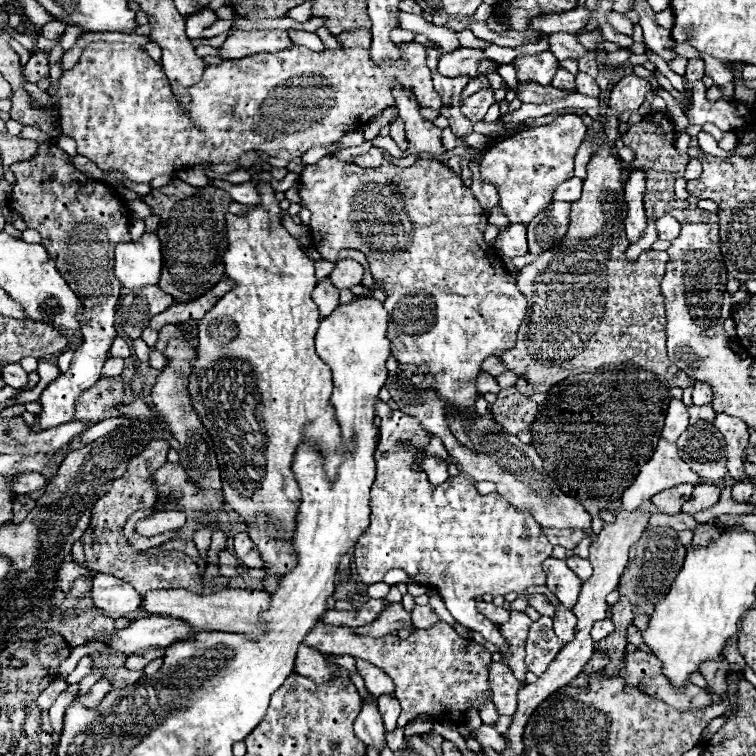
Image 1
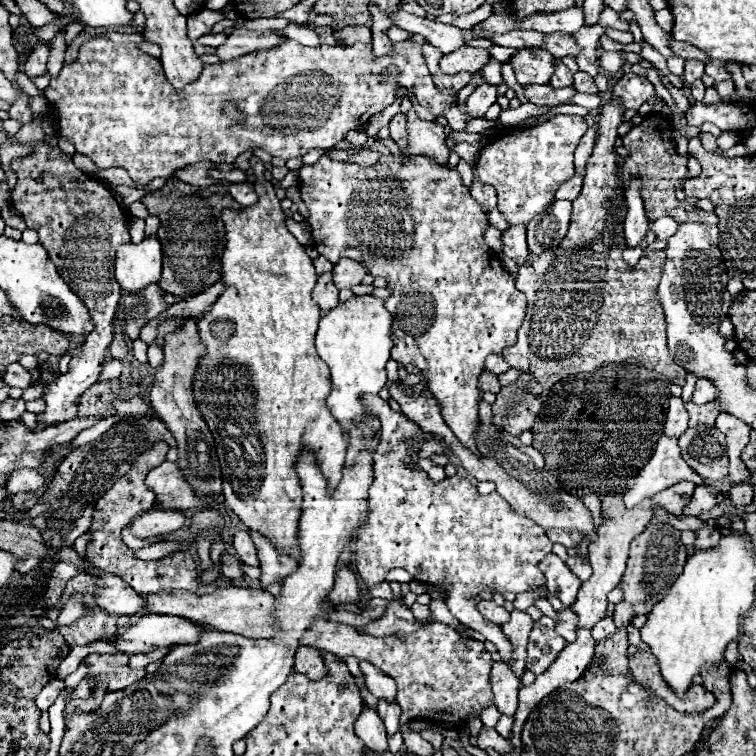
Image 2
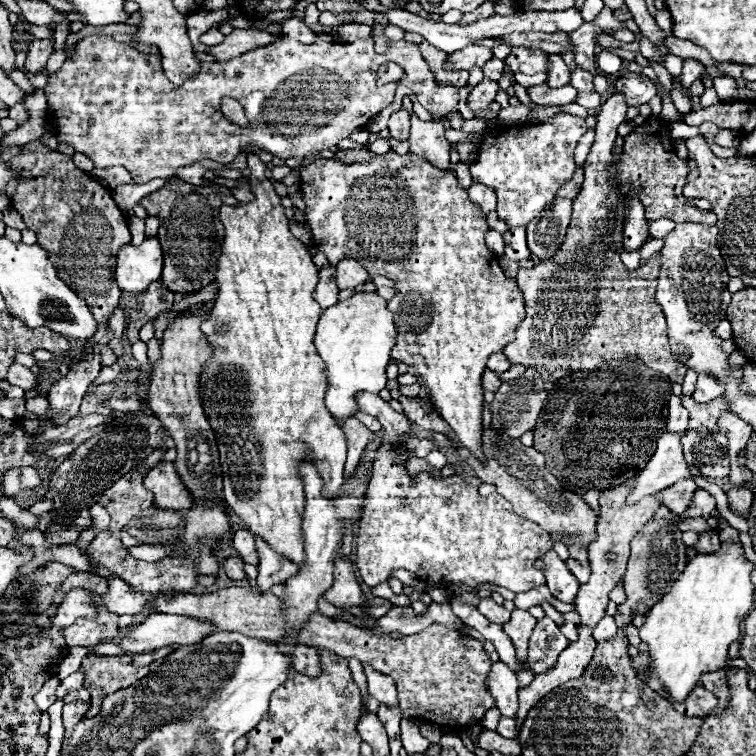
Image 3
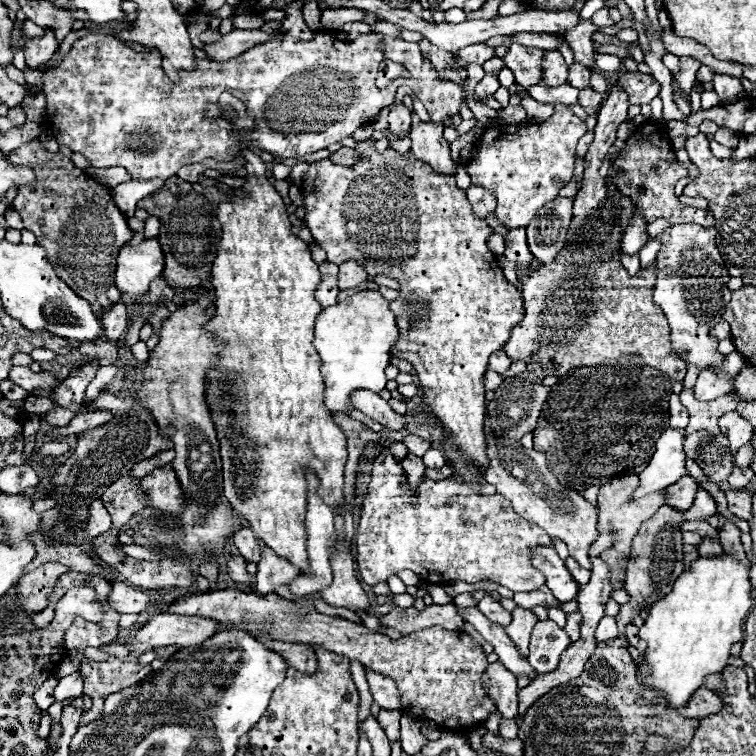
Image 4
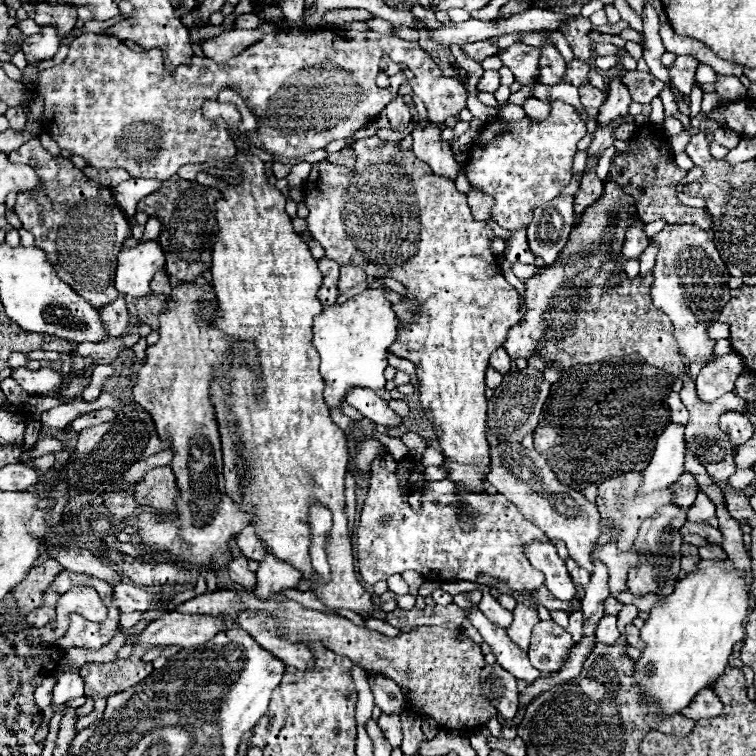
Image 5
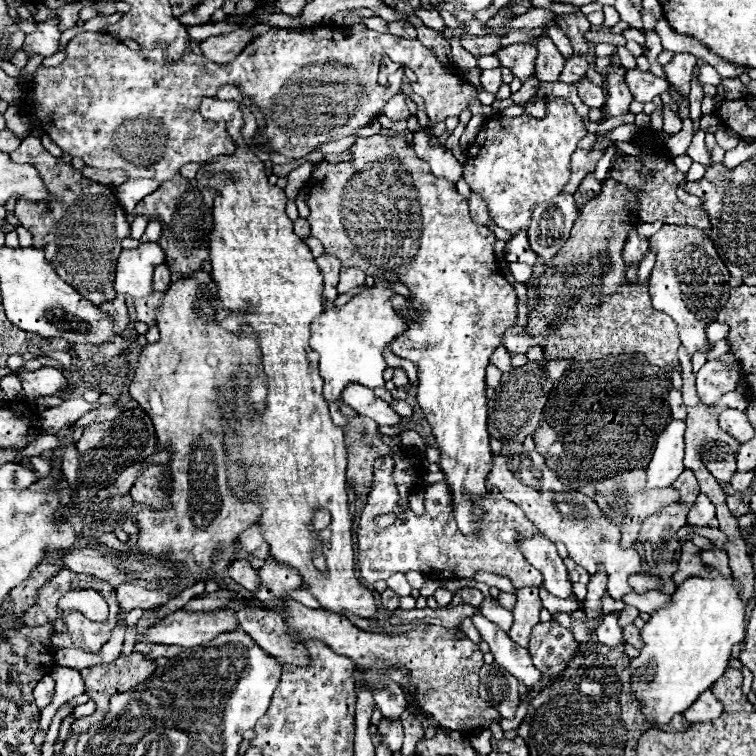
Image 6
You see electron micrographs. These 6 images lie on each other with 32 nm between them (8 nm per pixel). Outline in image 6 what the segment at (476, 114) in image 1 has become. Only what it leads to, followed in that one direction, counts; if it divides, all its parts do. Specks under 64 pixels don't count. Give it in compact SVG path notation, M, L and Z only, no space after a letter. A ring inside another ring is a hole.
M494 68L494 70L482 70L482 76L480 76L480 86L482 86L482 90L496 94L498 88L500 88L500 84L502 84L500 68Z

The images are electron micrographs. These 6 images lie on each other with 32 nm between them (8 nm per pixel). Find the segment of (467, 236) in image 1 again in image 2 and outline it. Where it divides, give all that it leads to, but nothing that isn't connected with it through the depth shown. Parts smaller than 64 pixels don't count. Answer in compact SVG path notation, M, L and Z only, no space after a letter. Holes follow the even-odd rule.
M322 156L316 164L312 166L302 166L300 174L300 198L306 202L308 210L310 210L310 232L312 232L312 240L314 240L314 248L328 258L332 264L336 264L340 260L340 252L346 248L356 248L364 254L364 266L368 268L368 272L374 278L386 278L388 288L392 290L392 298L388 298L384 302L386 310L390 310L392 318L394 318L394 346L392 346L392 358L396 362L402 362L406 366L416 366L424 378L428 378L428 390L438 398L438 402L442 404L442 416L446 420L446 424L450 426L450 430L454 432L454 436L472 452L476 452L476 442L474 442L474 432L476 432L476 424L478 424L478 402L482 398L482 392L478 390L478 376L484 370L484 360L490 354L500 354L506 346L514 344L516 332L524 320L524 312L526 312L526 296L516 290L514 286L514 278L502 268L500 260L496 258L496 254L484 244L484 232L488 228L488 218L486 212L482 210L482 206L478 206L478 202L474 202L474 198L470 196L470 190L466 186L462 186L462 180L458 176L456 170L438 166L434 160L424 158L424 156L412 156L410 164L400 164L404 158L396 158L396 156L382 156L380 162L376 166L358 166L358 164L350 164L350 162L338 162L332 160L328 156Z

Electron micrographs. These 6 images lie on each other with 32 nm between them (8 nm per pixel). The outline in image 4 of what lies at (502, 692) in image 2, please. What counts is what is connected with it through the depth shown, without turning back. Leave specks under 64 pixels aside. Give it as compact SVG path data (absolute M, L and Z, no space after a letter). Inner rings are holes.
M494 662L484 672L482 684L486 694L494 700L502 718L516 718L518 714L518 686L516 676L510 674L500 662Z

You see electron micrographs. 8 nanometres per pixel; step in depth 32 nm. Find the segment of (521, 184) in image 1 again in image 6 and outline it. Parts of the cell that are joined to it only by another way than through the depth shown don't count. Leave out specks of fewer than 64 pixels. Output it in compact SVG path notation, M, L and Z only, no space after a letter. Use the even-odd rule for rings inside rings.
M562 98L548 102L548 116L542 120L528 114L520 118L494 116L482 124L474 144L468 148L464 180L472 192L488 200L490 216L500 228L512 234L526 230L534 208L558 196L568 184L570 158L584 136L584 120L574 112L574 106Z

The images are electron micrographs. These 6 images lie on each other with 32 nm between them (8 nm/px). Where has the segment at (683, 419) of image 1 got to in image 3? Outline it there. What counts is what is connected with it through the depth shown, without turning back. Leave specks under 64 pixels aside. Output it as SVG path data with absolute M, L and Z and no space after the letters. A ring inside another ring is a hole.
M672 396L668 402L668 422L666 422L666 430L670 430L672 434L680 434L688 428L688 410L682 406L680 396Z

